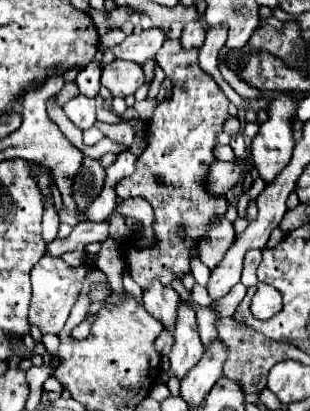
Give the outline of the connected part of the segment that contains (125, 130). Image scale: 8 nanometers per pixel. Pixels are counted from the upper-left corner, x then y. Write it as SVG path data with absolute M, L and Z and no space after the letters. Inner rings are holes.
M126 121L116 123L116 125L98 123L96 127L102 129L102 133L104 133L106 137L110 137L110 139L114 139L114 141L118 141L118 143L124 143L126 147L130 147L132 141L134 141L134 127L132 127L130 123L126 123Z

